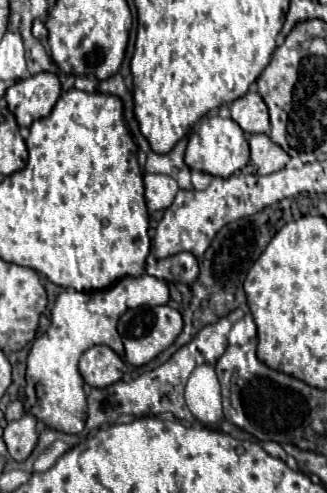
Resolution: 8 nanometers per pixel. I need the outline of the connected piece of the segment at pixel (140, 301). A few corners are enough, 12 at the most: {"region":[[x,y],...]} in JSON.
{"region":[[126,276],[98,292],[64,290],[28,354],[26,412],[78,434],[78,360],[106,344],[128,308],[160,306],[164,280]]}

